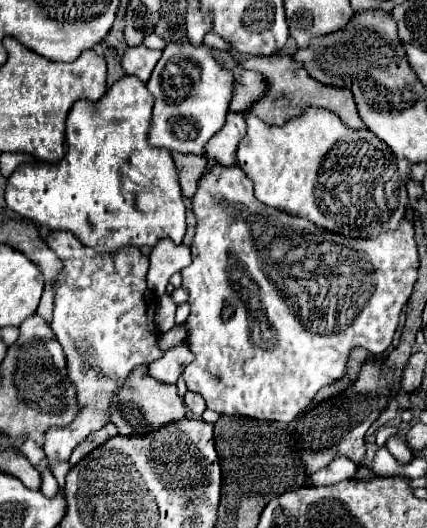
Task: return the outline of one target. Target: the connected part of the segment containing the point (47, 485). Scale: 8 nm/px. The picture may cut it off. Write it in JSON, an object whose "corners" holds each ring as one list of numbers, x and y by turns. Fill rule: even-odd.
{"corners":[[45,467,43,473,41,473,41,489,43,489,43,493,47,493,49,497,55,495,55,489,59,489,59,485,57,485,57,481,55,481,55,477,53,477,53,473,51,473,49,467]]}

